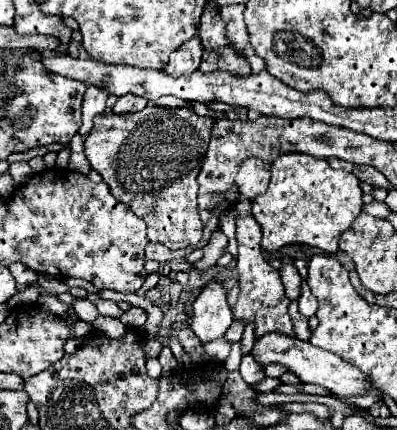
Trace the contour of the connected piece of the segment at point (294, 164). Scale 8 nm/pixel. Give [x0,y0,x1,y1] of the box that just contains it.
[252,153,362,253]

